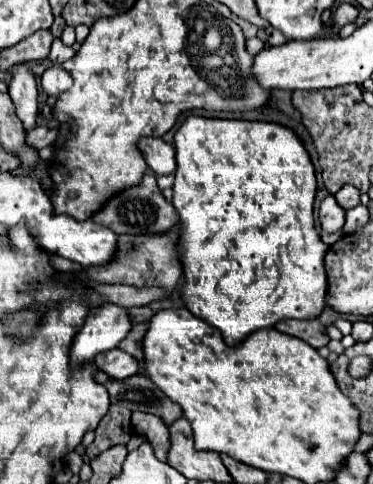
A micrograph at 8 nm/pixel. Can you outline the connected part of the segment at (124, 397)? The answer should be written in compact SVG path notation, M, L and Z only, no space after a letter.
M97 372L97 382L103 384L111 396L111 404L121 404L133 412L147 412L159 416L167 426L183 416L181 408L173 404L147 376L135 374L125 380L113 380L105 372Z

